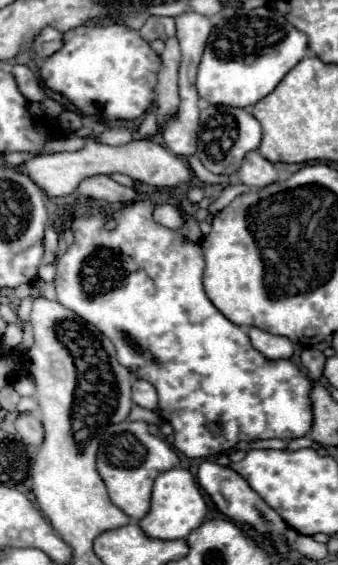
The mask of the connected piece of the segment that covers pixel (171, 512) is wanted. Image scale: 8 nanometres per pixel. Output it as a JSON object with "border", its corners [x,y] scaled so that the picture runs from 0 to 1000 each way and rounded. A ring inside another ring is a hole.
{"border":[[[515,828],[462,846],[444,906],[408,924],[408,931],[432,949],[456,956],[533,956],[550,952],[580,931],[592,931],[604,913],[609,913],[609,888],[568,839],[544,828]]]}

